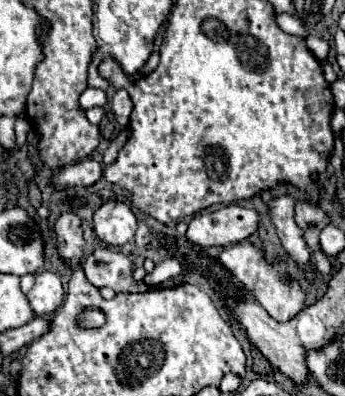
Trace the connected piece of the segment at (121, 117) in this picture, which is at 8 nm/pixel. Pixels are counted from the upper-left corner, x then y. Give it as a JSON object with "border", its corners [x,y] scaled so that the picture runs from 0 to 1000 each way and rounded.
{"border":[[[342,227],[325,247],[325,288],[348,318],[371,318],[371,298],[383,283],[383,253],[365,227]]]}

